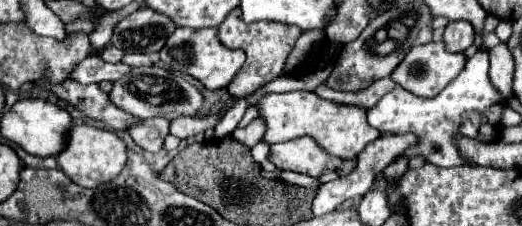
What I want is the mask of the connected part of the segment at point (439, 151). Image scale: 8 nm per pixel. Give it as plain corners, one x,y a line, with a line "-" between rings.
479,49
465,65
465,69
453,79
437,97
423,99
417,97
399,85
389,91
377,105
367,111
369,125
379,129
381,133
389,135
407,135
413,133
417,143
403,151
403,157
423,157
427,163
437,167
459,167
459,165
473,165
465,157
461,157
457,147
457,135
471,137
479,143
493,143
503,137
503,103
505,97
489,79
489,57
485,49

